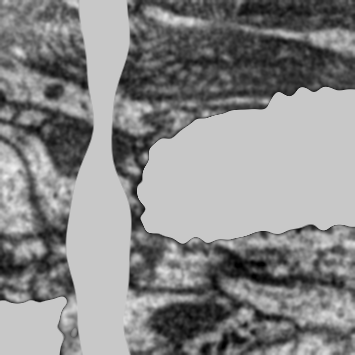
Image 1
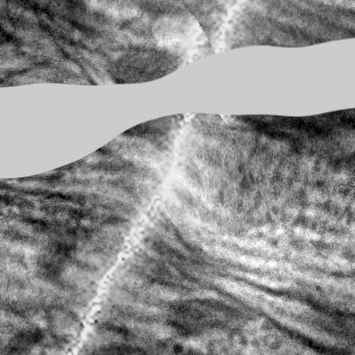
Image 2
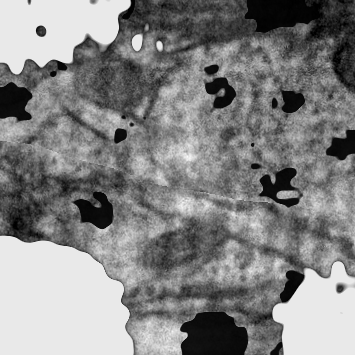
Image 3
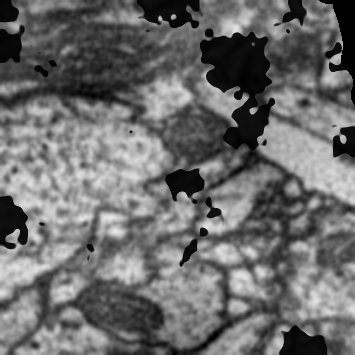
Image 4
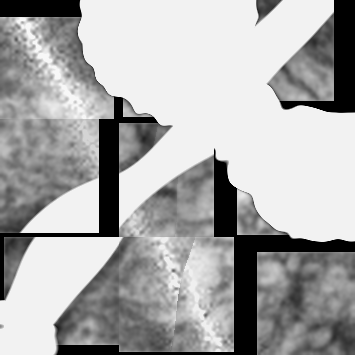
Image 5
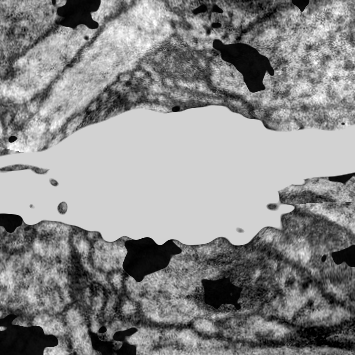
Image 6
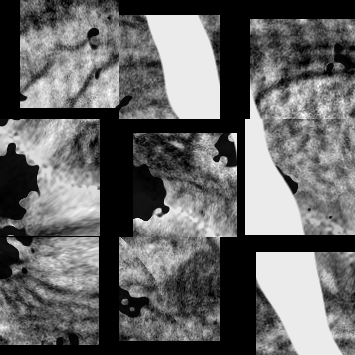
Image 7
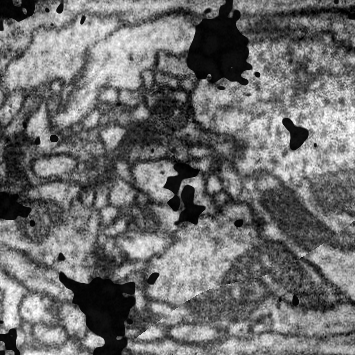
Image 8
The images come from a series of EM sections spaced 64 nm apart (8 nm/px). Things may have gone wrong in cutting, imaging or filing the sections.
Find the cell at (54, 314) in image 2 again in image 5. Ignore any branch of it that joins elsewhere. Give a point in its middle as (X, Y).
(294, 337)

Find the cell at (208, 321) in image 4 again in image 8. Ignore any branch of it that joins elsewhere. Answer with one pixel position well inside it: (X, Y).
(220, 261)

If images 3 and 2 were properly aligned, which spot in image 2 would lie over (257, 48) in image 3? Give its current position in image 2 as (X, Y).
(309, 151)

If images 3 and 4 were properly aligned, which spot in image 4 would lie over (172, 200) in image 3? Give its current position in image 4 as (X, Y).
(135, 265)

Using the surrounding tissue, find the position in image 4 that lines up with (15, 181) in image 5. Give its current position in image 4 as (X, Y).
(47, 212)

